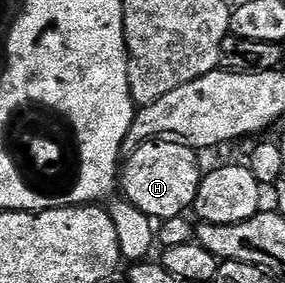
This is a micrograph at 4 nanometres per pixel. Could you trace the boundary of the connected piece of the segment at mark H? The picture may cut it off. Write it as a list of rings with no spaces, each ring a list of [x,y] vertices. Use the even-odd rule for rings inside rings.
[[[175,138],[145,142],[132,156],[126,157],[121,168],[121,192],[123,188],[126,203],[137,206],[137,210],[155,222],[184,215],[195,203],[201,179],[195,156],[198,156],[196,149]]]

